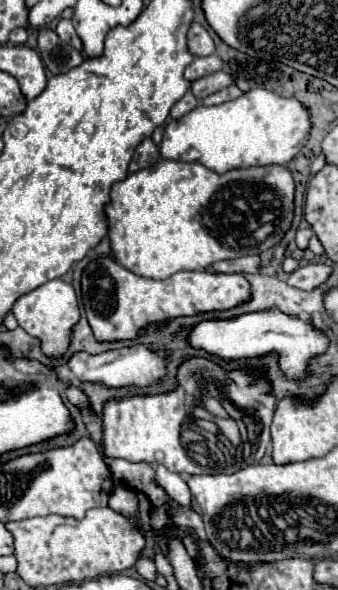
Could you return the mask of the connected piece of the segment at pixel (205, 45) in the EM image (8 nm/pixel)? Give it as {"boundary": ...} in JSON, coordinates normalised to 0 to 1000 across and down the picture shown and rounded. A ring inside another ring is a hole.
{"boundary":[[[568,39],[562,42],[562,53],[556,53],[556,86],[580,97],[609,97],[609,93],[627,93],[633,90],[633,69],[621,66],[615,53],[586,42],[586,39]]]}

